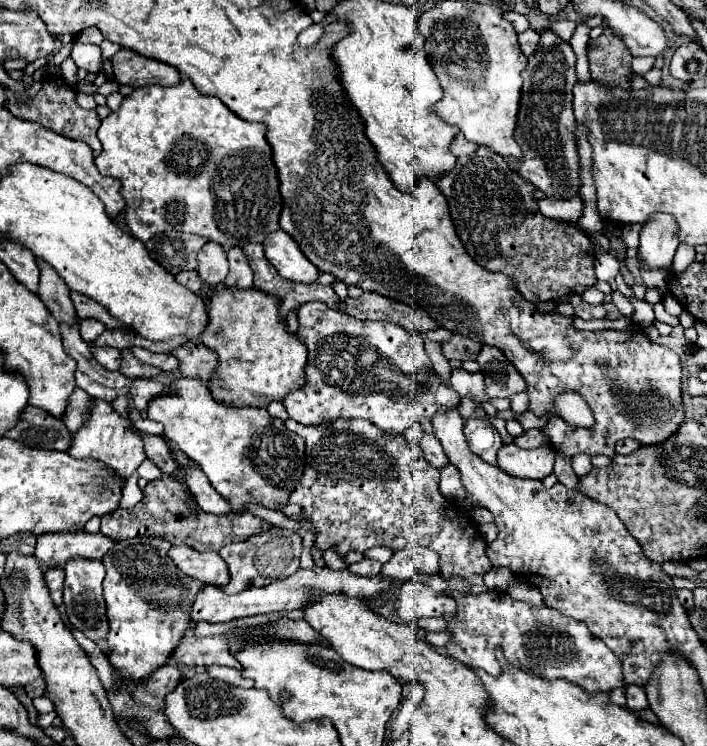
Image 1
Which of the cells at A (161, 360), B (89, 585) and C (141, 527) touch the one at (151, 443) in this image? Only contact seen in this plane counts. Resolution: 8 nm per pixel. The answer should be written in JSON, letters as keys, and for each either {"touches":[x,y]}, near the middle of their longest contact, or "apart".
{"A":"apart","B":"apart","C":{"touches":[171,472]}}

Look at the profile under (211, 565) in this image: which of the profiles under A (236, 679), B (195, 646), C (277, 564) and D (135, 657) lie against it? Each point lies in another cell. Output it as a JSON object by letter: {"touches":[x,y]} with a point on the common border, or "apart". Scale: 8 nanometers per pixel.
{"A":"apart","B":"apart","C":{"touches":[228,568]},"D":{"touches":[180,569]}}

